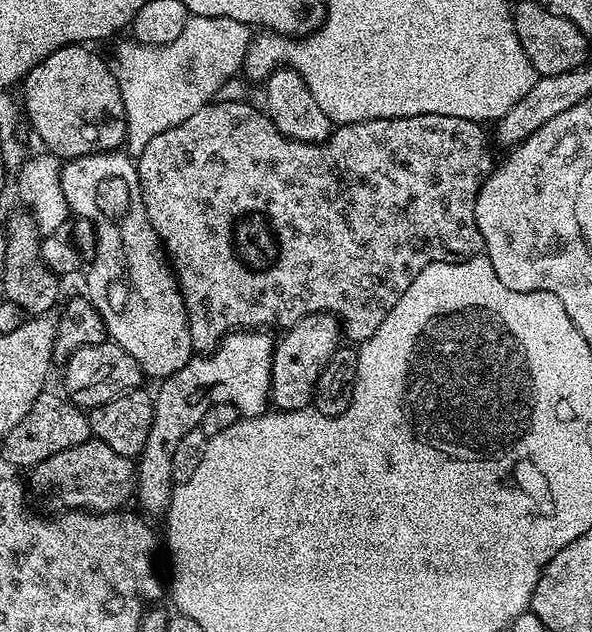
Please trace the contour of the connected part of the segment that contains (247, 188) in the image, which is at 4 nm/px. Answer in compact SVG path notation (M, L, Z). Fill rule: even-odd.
M216 100L216 101L215 101L215 102L214 102L214 103L210 103L210 104L208 104L208 105L205 105L205 106L203 106L203 107L201 107L201 109L200 109L200 110L197 110L197 111L195 111L195 112L194 112L194 113L193 113L193 115L190 115L190 116L189 116L189 119L187 119L187 120L186 120L186 121L184 121L184 122L183 122L183 123L178 123L178 124L177 124L177 125L176 125L176 126L175 126L175 127L170 127L170 128L169 128L169 129L168 129L168 130L167 130L167 131L162 131L162 132L161 132L161 134L159 134L159 135L156 135L156 136L154 136L154 137L153 137L153 139L149 139L149 143L147 143L147 144L146 144L146 146L145 146L145 149L144 149L144 150L143 150L143 152L141 152L141 154L140 154L140 155L139 155L139 157L138 157L138 158L137 158L137 168L138 168L138 170L139 170L139 186L140 186L140 187L141 187L141 191L142 191L142 192L143 192L143 202L144 202L144 203L145 203L145 211L146 211L146 212L147 212L147 214L148 214L148 215L149 215L149 223L153 223L153 231L157 231L157 235L158 235L158 236L159 236L159 241L160 241L160 242L161 242L161 244L162 244L162 245L163 245L163 248L164 248L164 250L165 250L165 252L166 252L166 254L167 254L167 256L168 256L168 258L169 258L169 260L170 260L170 263L171 263L171 267L172 267L172 270L173 270L173 272L174 272L174 274L175 274L175 279L176 279L176 281L178 281L178 282L179 282L179 290L180 290L180 291L181 291L181 295L182 295L182 296L183 296L183 302L184 302L184 303L185 303L185 311L186 311L186 312L187 312L187 322L188 322L188 323L189 323L189 335L190 335L190 336L191 336L191 347L192 347L192 350L195 350L195 351L198 351L198 352L199 352L199 353L200 353L200 354L205 354L205 353L210 353L210 352L211 352L211 350L212 350L212 349L214 349L214 348L215 348L215 346L216 346L216 345L218 345L218 344L219 344L219 342L220 342L220 341L222 341L222 340L223 340L223 338L224 338L224 337L226 337L226 336L227 336L227 334L228 334L228 333L234 333L234 332L236 332L236 331L242 331L242 330L244 330L244 329L254 329L254 330L256 330L256 331L259 331L259 330L262 330L262 329L263 329L263 328L264 328L264 327L271 327L271 326L267 326L267 325L280 325L280 327L281 327L281 328L280 328L280 330L283 330L283 331L286 331L286 330L288 330L288 329L290 329L290 328L291 328L291 326L292 326L292 325L295 325L295 324L296 324L296 323L297 323L297 322L298 322L298 321L300 321L300 320L301 320L301 319L305 319L305 315L309 315L309 314L310 314L310 313L333 313L333 314L335 314L335 316L336 316L336 317L338 317L338 318L339 318L339 320L340 320L340 322L341 322L341 329L342 329L342 332L343 332L343 333L344 333L344 334L345 334L345 337L346 337L346 340L347 340L347 337L348 337L348 339L349 339L349 340L351 340L351 341L355 341L355 342L351 342L351 343L362 343L362 342L364 342L364 341L367 341L367 340L369 340L369 339L370 339L370 338L371 338L371 337L372 337L372 335L374 335L374 334L375 334L375 332L376 332L376 331L377 331L377 327L381 327L381 323L385 323L385 315L389 315L389 311L393 311L393 307L397 307L397 303L398 303L398 302L399 302L399 300L400 300L400 299L401 299L401 295L405 295L405 291L406 291L406 290L407 290L407 288L408 288L408 287L409 287L409 283L413 283L413 279L417 279L417 275L421 275L421 271L425 271L425 267L429 267L429 266L430 266L430 265L432 265L432 264L433 264L433 263L441 263L441 262L442 262L442 261L462 261L462 260L464 260L464 259L466 259L466 258L468 258L468 257L478 257L478 256L480 256L480 254L482 254L482 253L483 253L483 252L484 252L484 248L483 248L483 240L482 240L482 239L481 239L481 231L480 231L480 230L479 230L479 228L478 228L478 227L477 227L477 215L476 215L476 214L475 214L475 208L476 208L476 207L477 207L477 195L478 195L478 194L479 194L479 188L481 188L481 186L482 186L482 185L483 185L483 178L485 178L485 177L487 177L487 176L489 176L489 174L490 174L490 173L491 173L491 171L492 171L492 168L493 168L493 160L492 160L492 161L491 161L491 149L490 149L490 147L489 147L489 146L487 146L487 137L488 137L488 141L489 141L489 133L488 133L488 130L487 130L487 133L486 133L486 131L485 131L485 130L483 130L483 129L486 129L486 128L484 128L484 126L483 126L483 125L482 125L482 124L480 124L480 122L477 122L477 121L470 121L470 120L469 120L469 119L457 119L457 118L456 118L456 117L454 117L454 116L453 116L453 115L433 115L433 114L432 114L432 113L430 113L430 114L429 114L429 115L409 115L409 116L408 116L408 117L394 117L394 118L393 118L393 119L369 119L369 120L368 120L368 121L362 121L362 122L361 122L361 123L349 123L349 124L348 124L348 125L340 125L340 126L338 126L338 128L336 128L336 129L335 129L335 130L334 130L334 131L332 131L332 132L331 132L331 134L330 134L330 135L329 135L329 139L325 139L325 140L324 140L324 141L322 141L322 142L321 142L321 143L301 143L301 142L300 142L300 141L298 141L298 140L297 140L297 139L289 139L289 138L288 138L288 137L286 137L286 136L285 136L285 135L281 135L281 131L277 131L277 127L276 127L276 126L275 126L275 124L274 124L274 123L273 123L273 122L271 122L271 118L270 118L270 117L268 117L268 116L267 116L267 114L266 114L266 112L264 112L264 110L263 110L263 109L262 109L262 108L259 108L259 109L254 109L254 107L253 107L253 106L251 106L251 105L246 105L246 103L245 103L245 102L243 102L243 101L219 101L219 102L218 102L218 101L219 101L219 100Z

